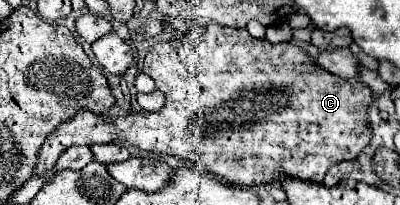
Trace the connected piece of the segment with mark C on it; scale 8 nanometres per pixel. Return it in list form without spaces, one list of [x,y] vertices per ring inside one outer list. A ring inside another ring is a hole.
[[[210,24],[210,26],[194,26],[188,28],[182,36],[178,36],[172,42],[164,42],[164,44],[154,44],[150,48],[150,52],[144,58],[144,66],[142,72],[148,74],[154,80],[156,89],[166,96],[166,102],[162,106],[162,110],[158,112],[138,112],[138,114],[126,114],[126,116],[118,116],[110,122],[106,122],[102,116],[90,112],[90,110],[80,110],[72,120],[62,122],[58,128],[54,128],[54,132],[44,140],[40,152],[38,152],[38,166],[32,170],[32,176],[44,176],[46,172],[50,172],[56,166],[56,160],[60,158],[60,154],[76,144],[106,144],[106,142],[128,142],[132,146],[138,146],[142,150],[152,150],[152,152],[162,152],[162,154],[172,154],[172,156],[180,156],[184,160],[196,162],[200,166],[206,166],[206,170],[226,178],[232,184],[240,184],[240,186],[258,186],[258,184],[268,184],[274,180],[278,170],[288,172],[294,178],[302,178],[302,180],[310,180],[310,182],[322,182],[326,172],[330,170],[330,166],[340,164],[344,160],[354,160],[358,158],[358,154],[370,144],[372,140],[372,126],[370,126],[370,118],[368,118],[368,108],[372,104],[372,92],[366,84],[362,84],[360,80],[342,80],[326,70],[322,70],[322,66],[318,66],[312,56],[308,56],[308,52],[304,52],[302,48],[294,46],[294,44],[270,44],[268,40],[256,40],[248,34],[248,30],[244,28],[228,28],[228,26],[220,26],[220,24]],[[228,124],[248,124],[246,128],[236,128],[230,130]]]

